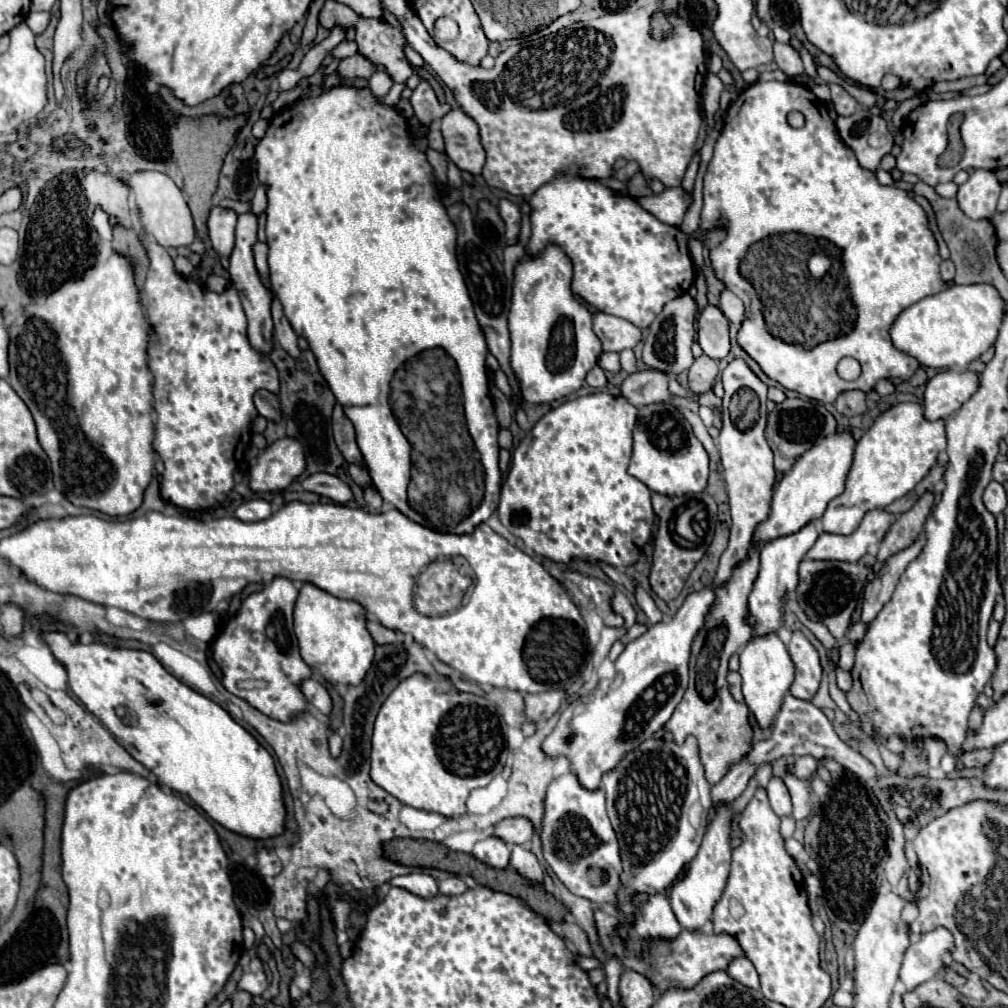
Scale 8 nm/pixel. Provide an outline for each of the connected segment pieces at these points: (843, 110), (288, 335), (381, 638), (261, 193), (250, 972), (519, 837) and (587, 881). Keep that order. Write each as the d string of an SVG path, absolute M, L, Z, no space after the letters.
M835 83L829 87L831 87L831 103L839 115L851 115L859 107L859 103L843 87L839 87Z
M273 297L273 303L271 303L271 313L273 313L273 323L275 323L275 329L273 329L273 337L277 339L277 343L291 355L291 357L299 357L299 347L297 347L297 335L295 331L291 329L285 313L283 313L283 305L279 303L277 297Z
M369 621L367 623L367 629L369 629L369 633L373 635L373 639L375 639L375 643L377 645L389 645L389 643L401 643L405 637L403 637L403 633L399 633L399 631L391 631L391 629L387 629L387 627L383 627L381 623L377 623L377 621Z
M259 185L259 187L257 187L257 191L255 191L255 197L253 197L253 201L251 201L251 213L253 213L253 215L261 215L261 213L265 211L265 207L267 207L265 187L263 187L263 185Z
M259 957L251 959L249 969L243 973L237 987L245 989L247 993L257 993L257 995L261 995L267 989L267 977L265 977L265 971L263 971L263 965L261 965Z
M515 817L515 819L503 819L499 825L495 825L493 835L501 837L507 845L525 845L531 843L533 837L533 823L527 817Z
M575 773L557 777L547 789L541 841L545 861L571 893L597 905L611 903L615 907L621 859L617 837L605 811L605 795L601 787L599 791L587 791L585 787L579 787Z

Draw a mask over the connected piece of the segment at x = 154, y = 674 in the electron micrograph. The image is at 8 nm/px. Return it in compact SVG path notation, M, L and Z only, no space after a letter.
M43 633L53 655L69 673L69 687L79 701L123 743L123 747L143 763L159 781L177 793L189 795L211 819L225 829L249 839L269 839L285 831L283 787L273 757L247 733L233 717L211 699L193 691L173 677L151 653L131 649L111 649L103 643L71 643L63 633Z

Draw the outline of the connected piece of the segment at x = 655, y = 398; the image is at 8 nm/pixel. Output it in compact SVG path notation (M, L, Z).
M645 369L629 375L621 385L621 393L633 405L643 407L643 405L667 401L669 399L667 383L669 383L669 375L665 371Z

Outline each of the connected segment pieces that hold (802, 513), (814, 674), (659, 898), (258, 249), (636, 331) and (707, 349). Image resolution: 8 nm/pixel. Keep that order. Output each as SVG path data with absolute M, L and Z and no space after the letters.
M835 433L831 437L825 437L799 457L791 471L787 471L779 485L773 489L769 517L763 523L759 523L759 527L755 527L753 535L755 549L761 549L763 543L769 543L771 539L793 535L795 531L801 531L807 523L819 521L823 517L827 503L843 493L845 477L853 459L853 447L855 441L849 433Z
M801 631L793 633L793 639L787 645L787 649L795 663L795 681L791 685L791 695L797 699L811 701L813 695L817 693L819 681L821 681L819 655Z
M639 895L635 927L641 939L671 941L681 933L679 921L665 895Z
M257 241L257 243L253 245L253 257L255 257L255 267L257 267L257 271L259 271L259 277L261 277L263 285L265 285L267 289L271 289L271 285L269 285L269 269L267 269L267 245Z
M595 313L593 331L601 339L603 351L615 351L615 353L623 349L633 349L643 339L639 327L607 313Z
M707 305L701 313L697 335L697 341L709 359L721 361L729 355L729 323L715 305Z

